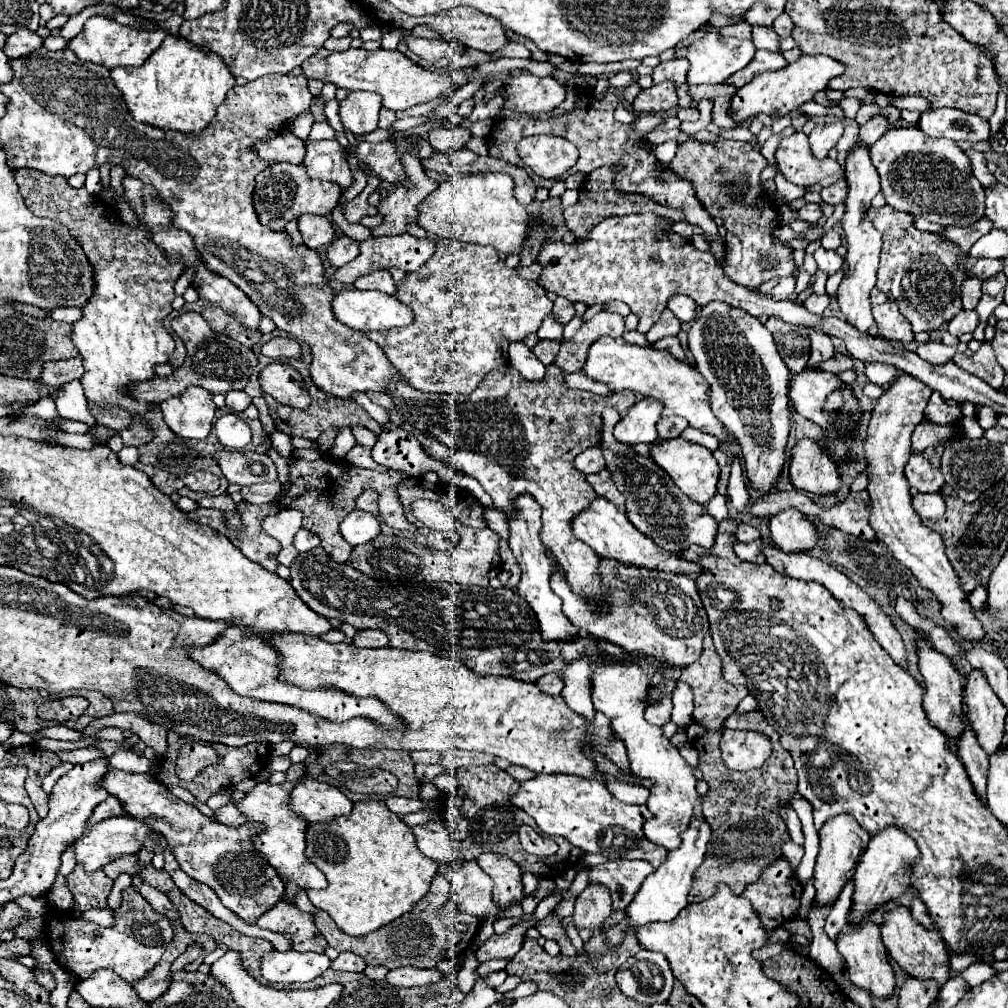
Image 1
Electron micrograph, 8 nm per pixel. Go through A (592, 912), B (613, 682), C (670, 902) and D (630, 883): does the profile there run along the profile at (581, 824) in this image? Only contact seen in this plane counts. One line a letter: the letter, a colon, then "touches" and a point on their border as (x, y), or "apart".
A: apart
B: touches (644, 833)
C: touches (664, 860)
D: touches (634, 859)

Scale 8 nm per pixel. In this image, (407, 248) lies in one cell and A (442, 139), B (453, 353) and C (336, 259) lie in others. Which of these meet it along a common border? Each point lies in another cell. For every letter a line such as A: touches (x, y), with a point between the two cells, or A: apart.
A: apart
B: touches (427, 258)
C: touches (352, 259)

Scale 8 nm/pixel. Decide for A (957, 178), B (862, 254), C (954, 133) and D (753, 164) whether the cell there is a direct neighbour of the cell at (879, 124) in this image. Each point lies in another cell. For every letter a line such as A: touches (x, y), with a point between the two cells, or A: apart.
A: touches (880, 137)
B: touches (863, 143)
C: apart
D: apart

